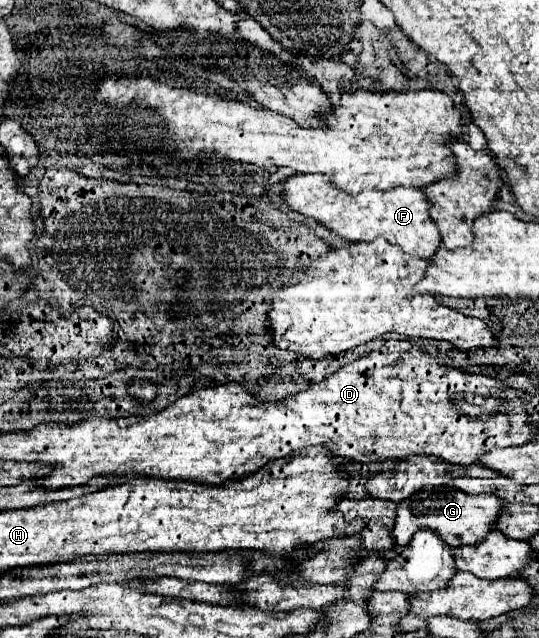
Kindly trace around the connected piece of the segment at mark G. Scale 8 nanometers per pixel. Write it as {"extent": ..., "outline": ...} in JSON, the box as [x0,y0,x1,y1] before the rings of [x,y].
{"extent":[393,485,505,547],"outline":[[[449,485],[421,489],[397,505],[397,521],[393,527],[393,541],[397,545],[405,545],[417,533],[417,529],[429,527],[431,531],[437,531],[437,535],[441,535],[441,539],[449,547],[477,545],[485,539],[485,535],[491,529],[495,529],[499,515],[503,511],[503,505],[505,505],[505,501],[499,499],[497,495],[489,495],[489,493],[471,495],[471,493],[453,489]]]}

